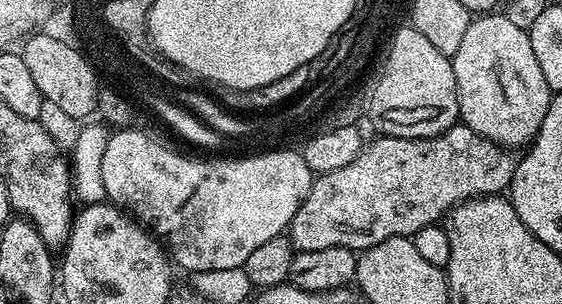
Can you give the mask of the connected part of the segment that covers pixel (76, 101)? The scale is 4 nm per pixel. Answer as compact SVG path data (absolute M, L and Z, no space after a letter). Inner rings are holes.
M41 32L25 37L23 42L22 53L26 60L26 68L30 71L34 84L38 84L38 92L44 100L58 104L63 112L77 120L87 119L84 118L87 114L97 113L96 101L99 98L102 82L96 79L96 70L88 58L78 56L69 50L68 45L61 45L60 41Z

